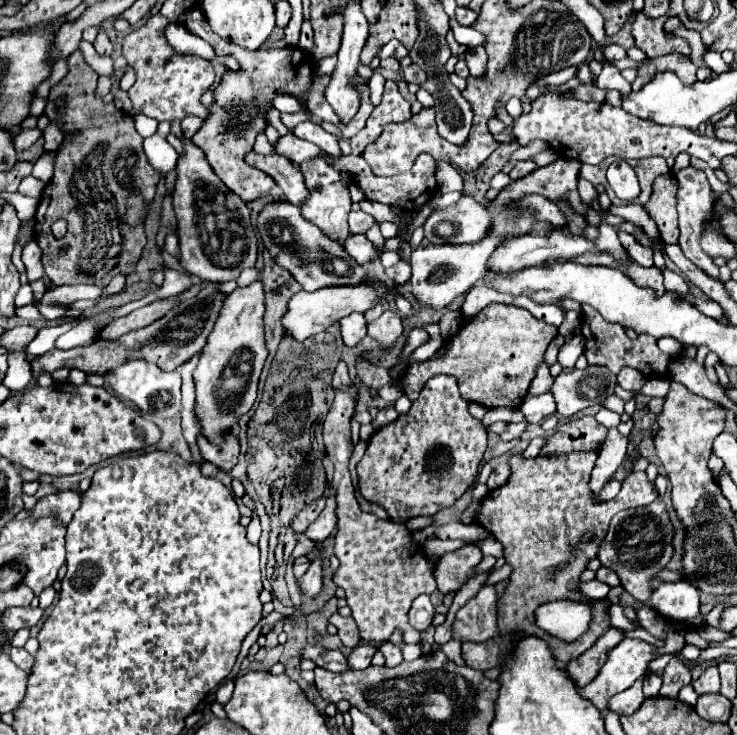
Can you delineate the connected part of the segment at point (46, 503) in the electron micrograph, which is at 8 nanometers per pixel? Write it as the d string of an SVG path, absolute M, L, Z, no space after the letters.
M64 490L58 496L52 494L52 496L46 496L46 498L38 500L38 504L30 510L30 516L40 518L48 512L58 512L58 516L68 524L72 520L74 512L78 510L78 506L80 506L80 492Z

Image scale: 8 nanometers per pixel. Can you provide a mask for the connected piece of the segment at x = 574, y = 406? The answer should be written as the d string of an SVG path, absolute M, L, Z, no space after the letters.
M588 366L584 370L562 370L554 380L550 392L556 400L556 412L564 418L576 412L600 404L606 396L614 394L616 376L604 366Z

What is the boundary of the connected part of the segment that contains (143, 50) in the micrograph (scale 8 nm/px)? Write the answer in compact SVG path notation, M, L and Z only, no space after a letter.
M152 14L146 26L126 34L124 56L128 64L136 68L138 76L136 84L128 90L128 96L134 104L134 110L158 122L182 120L186 116L198 116L204 120L208 118L208 108L202 106L200 98L216 82L216 72L212 64L200 56L184 56L174 52L174 48L164 38L164 30L169 23L164 16Z

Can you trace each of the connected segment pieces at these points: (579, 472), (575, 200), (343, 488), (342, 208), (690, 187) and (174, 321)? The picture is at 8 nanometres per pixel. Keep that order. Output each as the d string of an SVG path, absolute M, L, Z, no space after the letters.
M574 452L552 458L530 458L524 460L522 454L510 456L512 474L510 480L490 492L482 504L478 524L482 524L494 538L504 544L504 558L514 568L506 594L500 598L498 628L502 634L502 658L506 658L520 636L542 638L554 660L568 664L572 658L578 658L586 652L608 628L610 618L606 600L590 602L592 604L592 624L588 632L572 644L564 644L558 638L542 632L534 624L534 610L540 604L554 600L582 600L582 594L574 590L578 586L580 572L586 570L586 564L596 558L600 542L608 532L608 524L614 514L628 508L648 506L656 500L656 490L650 484L646 472L634 472L624 480L622 492L616 500L610 502L592 502L592 492L588 488L588 474L594 468L598 452Z
M558 158L556 162L534 170L532 174L528 174L522 180L512 182L510 186L506 186L498 198L492 202L490 212L496 214L500 212L510 200L520 200L524 198L524 194L540 194L544 198L548 198L550 202L568 202L568 206L580 214L586 216L588 212L588 204L578 196L578 170L580 170L580 162L576 160L568 160L568 158Z
M352 384L348 388L348 392L340 392L336 390L336 398L334 404L326 416L324 422L324 444L326 444L326 454L334 464L334 480L332 480L332 488L336 492L336 516L338 516L338 530L336 530L336 548L334 554L340 560L340 568L334 574L334 584L338 588L344 588L346 592L346 602L352 610L352 618L358 624L360 630L360 638L362 642L368 644L382 644L388 642L394 630L402 632L402 642L406 644L418 644L420 642L420 632L416 628L410 626L408 622L408 610L414 602L416 596L420 594L432 594L436 590L436 582L432 578L432 562L426 558L424 550L412 540L412 532L406 528L406 524L396 524L390 520L380 520L374 514L362 512L356 496L354 496L354 486L350 480L350 472L348 472L348 460L352 456L354 444L352 444L352 434L350 434L350 418L354 414L354 392L358 388Z
M320 156L310 158L310 162L300 164L300 172L304 176L304 182L308 184L308 202L304 202L304 206L300 206L302 216L316 224L322 232L326 232L332 240L336 242L344 242L348 238L348 212L352 208L352 200L348 194L348 188L342 184L340 172L334 170L332 166L328 166L326 160L322 160Z
M692 166L680 170L674 174L678 180L678 214L680 214L680 248L686 254L688 260L692 260L700 270L704 270L708 276L712 276L714 280L720 280L718 276L718 266L714 264L712 258L708 258L708 254L704 254L704 250L700 250L700 234L704 234L704 222L710 222L714 212L712 212L712 188L706 180L706 174L702 170L696 170Z
M206 284L202 286L202 290L190 298L186 298L180 306L172 308L166 316L158 318L156 322L152 322L146 328L128 332L124 336L120 336L118 340L98 340L90 346L82 346L82 348L72 348L68 352L64 350L50 350L40 358L34 358L30 362L34 378L32 382L26 386L24 392L32 390L38 384L38 376L42 372L52 374L58 368L78 368L86 374L100 374L104 376L106 370L116 370L116 366L120 366L120 362L128 362L128 358L140 358L140 360L148 360L148 362L156 362L162 370L176 370L180 364L184 364L186 360L190 360L194 354L200 354L216 318L218 318L218 310L222 308L224 302L224 294L220 294L218 290L220 284Z

